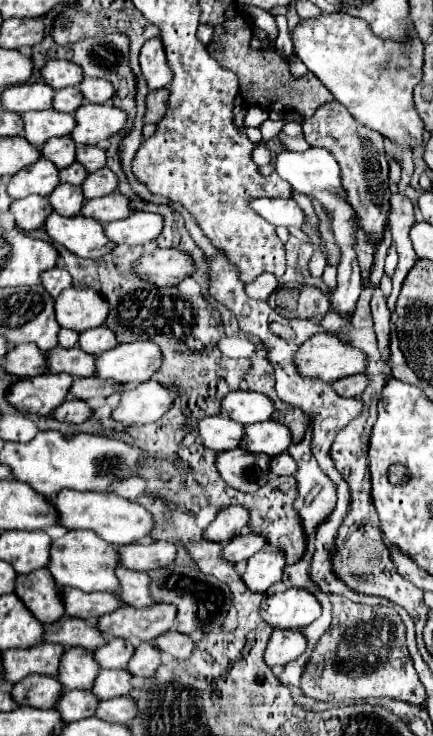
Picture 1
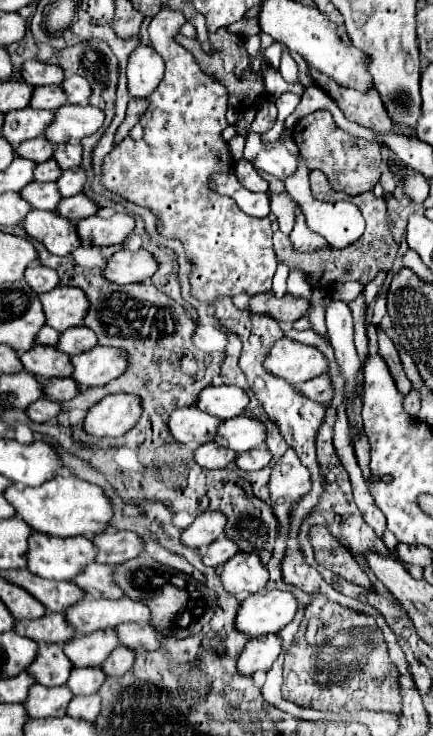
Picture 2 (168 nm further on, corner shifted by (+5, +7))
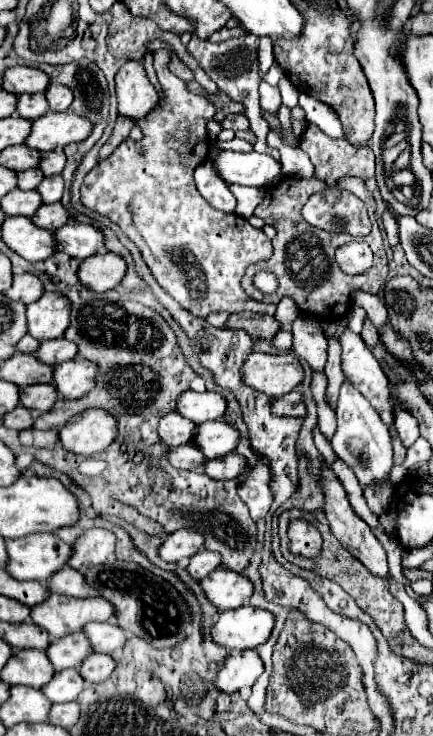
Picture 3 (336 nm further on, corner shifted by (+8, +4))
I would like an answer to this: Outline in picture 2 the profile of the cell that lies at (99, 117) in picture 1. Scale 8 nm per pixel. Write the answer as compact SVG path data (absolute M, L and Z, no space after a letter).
M63 105L55 111L55 121L47 127L45 137L59 145L69 141L81 141L93 135L105 121L105 113L93 105Z

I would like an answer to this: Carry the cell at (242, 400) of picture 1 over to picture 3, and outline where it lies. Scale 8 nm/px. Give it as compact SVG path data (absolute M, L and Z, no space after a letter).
M186 390L178 396L176 412L194 424L208 420L224 420L226 400L218 392L192 392Z

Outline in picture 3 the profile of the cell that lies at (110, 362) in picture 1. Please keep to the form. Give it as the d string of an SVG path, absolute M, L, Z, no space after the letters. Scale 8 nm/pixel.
M72 358L64 364L56 364L52 376L52 386L56 386L56 392L62 400L74 400L86 396L98 376L98 366L84 358Z

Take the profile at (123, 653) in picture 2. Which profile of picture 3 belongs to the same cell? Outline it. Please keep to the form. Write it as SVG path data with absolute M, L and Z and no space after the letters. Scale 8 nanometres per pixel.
M94 652L92 656L88 656L88 660L84 660L84 664L80 666L80 676L86 680L86 682L92 682L92 684L98 684L98 682L104 682L112 670L114 670L116 662L112 656L108 654L98 654Z

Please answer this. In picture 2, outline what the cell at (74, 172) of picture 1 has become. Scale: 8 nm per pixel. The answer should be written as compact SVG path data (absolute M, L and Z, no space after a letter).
M49 159L35 167L35 181L57 181L59 173L61 171L59 165L55 165L55 159Z

